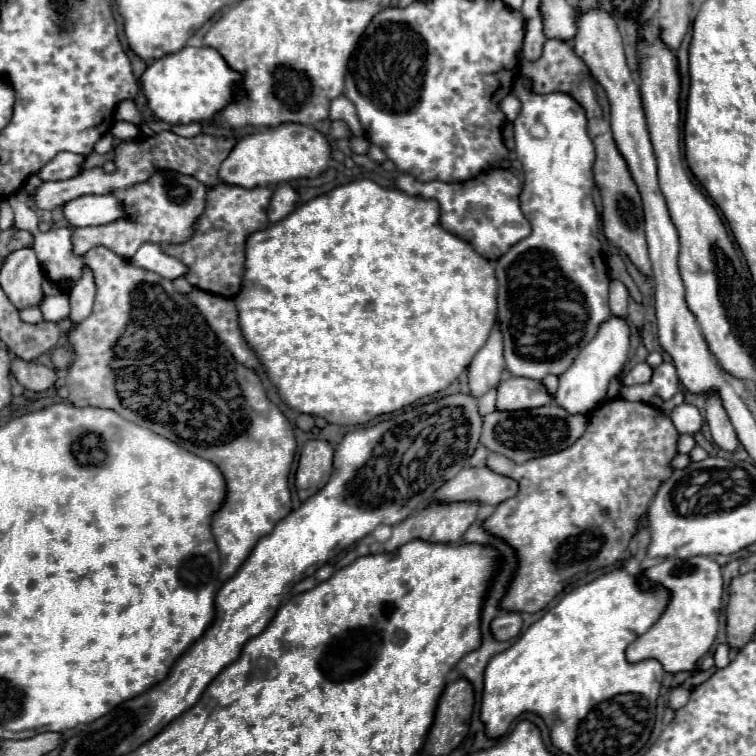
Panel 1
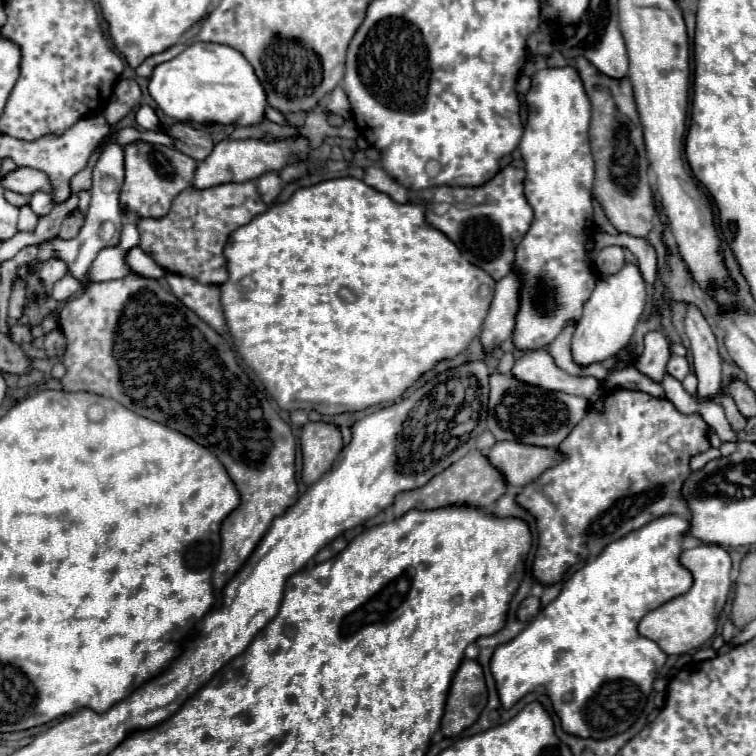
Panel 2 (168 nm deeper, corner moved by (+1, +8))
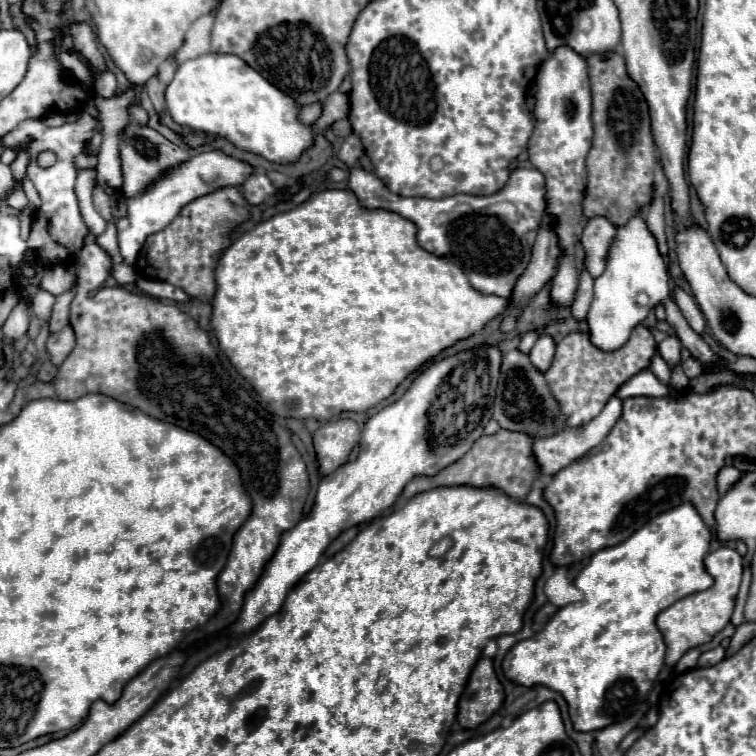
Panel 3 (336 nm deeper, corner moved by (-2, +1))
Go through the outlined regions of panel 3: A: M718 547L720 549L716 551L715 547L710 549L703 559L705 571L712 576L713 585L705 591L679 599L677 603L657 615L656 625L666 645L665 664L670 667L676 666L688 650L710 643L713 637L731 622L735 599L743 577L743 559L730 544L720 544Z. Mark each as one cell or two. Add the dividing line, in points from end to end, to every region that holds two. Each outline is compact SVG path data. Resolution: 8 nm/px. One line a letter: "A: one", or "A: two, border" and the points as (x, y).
A: one

